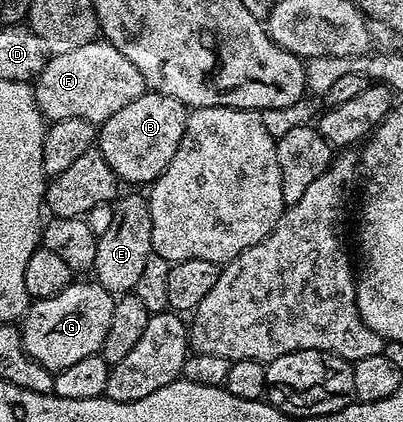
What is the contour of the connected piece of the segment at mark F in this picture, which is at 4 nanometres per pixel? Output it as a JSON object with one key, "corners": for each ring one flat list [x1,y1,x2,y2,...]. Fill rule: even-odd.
{"corners":[[93,40,90,44,82,44,82,48,51,55,48,63,42,68,39,78,35,79,34,89,36,106,49,123,81,118,99,124,114,116,114,112,126,108,130,100,138,100,138,96,146,93,142,72,138,72,138,68,134,68,134,64,130,64,130,60,126,60,126,56,122,56,122,52,114,48,114,44,103,40]]}

